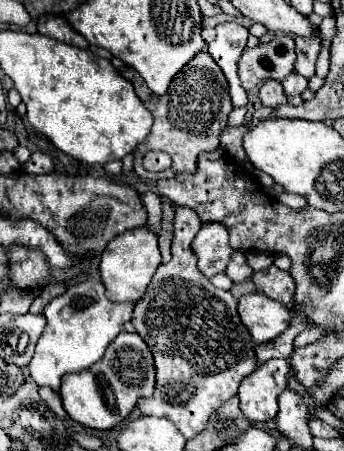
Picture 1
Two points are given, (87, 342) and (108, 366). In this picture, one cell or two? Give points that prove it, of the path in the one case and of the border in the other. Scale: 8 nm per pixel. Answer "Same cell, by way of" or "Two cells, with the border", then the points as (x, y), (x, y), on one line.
Two cells, with the border (59, 393), (65, 375), (83, 372), (96, 362), (99, 362), (104, 357), (108, 346), (114, 341), (114, 338), (123, 331)

